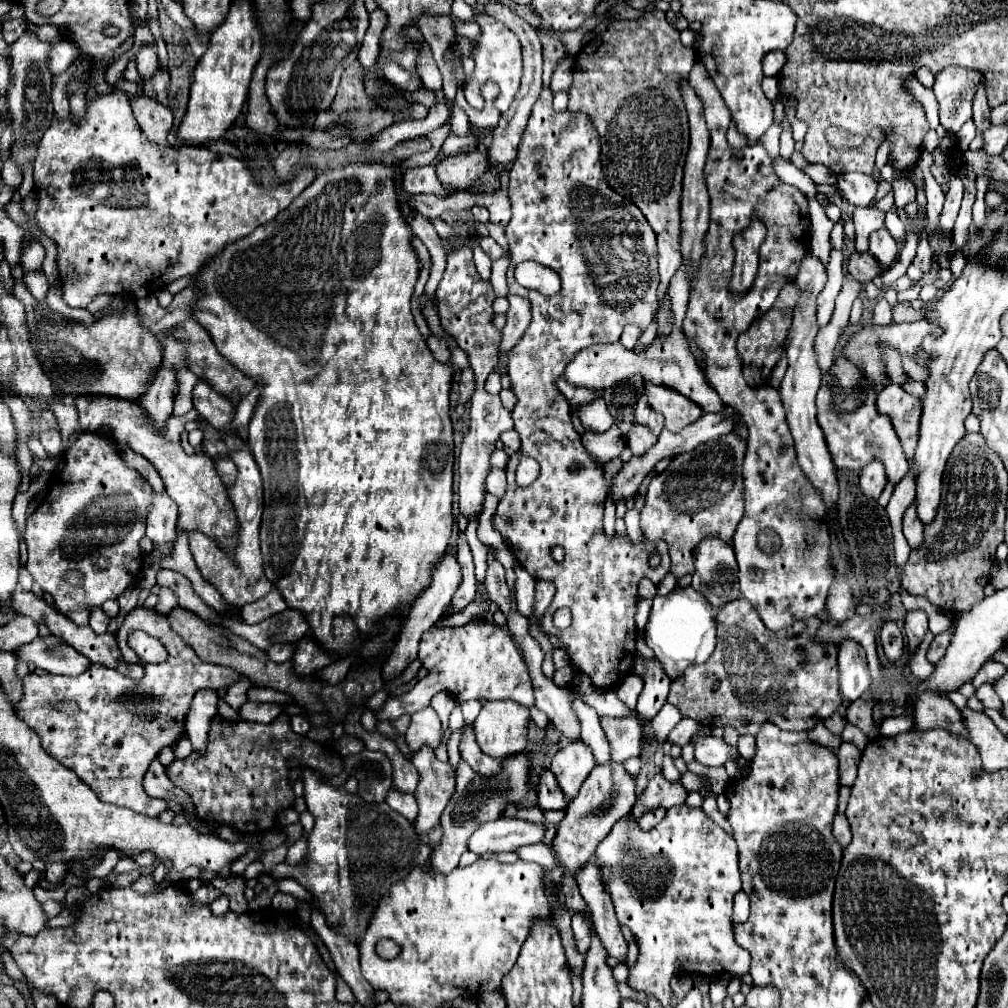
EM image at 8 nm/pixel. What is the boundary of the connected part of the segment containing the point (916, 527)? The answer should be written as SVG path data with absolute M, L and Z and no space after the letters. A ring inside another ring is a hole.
M910 505L904 513L904 537L910 545L910 549L914 549L914 551L922 549L922 545L924 545L924 525L918 521L914 505Z

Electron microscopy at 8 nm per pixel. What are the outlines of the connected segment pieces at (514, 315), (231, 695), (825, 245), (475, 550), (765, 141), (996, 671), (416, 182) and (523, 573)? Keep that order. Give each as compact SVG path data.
M508 295L509 307L506 313L506 324L502 329L502 341L498 347L498 355L506 355L522 337L530 323L530 305L526 299L518 295Z
M240 675L230 687L228 687L228 693L226 693L226 701L234 707L234 709L238 709L238 705L242 705L244 701L246 701L246 691L252 687L252 683L250 683L250 679L246 677L246 675Z
M814 199L810 201L810 219L812 219L812 229L810 229L810 253L814 257L822 259L822 265L828 267L830 261L830 231L834 223L826 217L824 207Z
M471 516L466 529L466 538L470 545L473 561L475 565L475 576L478 582L484 582L485 574L488 568L487 548L477 538L477 528L479 525L479 516Z
M774 123L774 125L764 133L764 137L760 139L760 143L766 147L768 155L774 157L774 159L780 155L780 153L778 153L778 139L780 139L780 133L782 133L782 129Z
M988 661L988 663L984 663L984 665L978 669L978 673L972 677L972 683L974 683L974 687L978 687L978 685L982 685L982 683L994 683L994 677L1000 677L1004 671L1006 671L1006 667L1004 667L1002 663Z
M426 165L426 167L414 167L414 169L406 169L402 179L400 179L400 187L414 195L414 193L434 193L434 195L448 195L448 191L442 189L442 183L438 181L434 167Z
M514 565L516 571L516 601L518 601L518 611L522 611L524 615L532 617L532 603L534 603L534 577L522 567L522 565Z

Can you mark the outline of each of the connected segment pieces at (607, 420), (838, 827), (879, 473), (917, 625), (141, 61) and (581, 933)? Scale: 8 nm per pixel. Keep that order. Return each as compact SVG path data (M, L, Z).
M602 397L574 407L574 413L580 417L580 423L584 425L584 429L590 429L596 433L608 431L614 423L614 417L610 415Z
M836 813L832 833L834 833L834 837L838 839L838 843L842 847L846 847L852 841L852 831L850 831L850 825L848 825L848 819L846 819L844 813Z
M872 461L860 473L860 489L868 499L878 499L882 489L886 487L886 483L888 483L886 473L884 473L880 461Z
M908 611L904 633L906 633L906 641L908 641L906 647L908 647L910 655L918 649L918 645L924 639L926 631L928 631L928 617L926 617L926 613L924 611Z
M142 49L142 51L136 55L136 59L138 59L138 73L140 73L140 77L144 77L144 79L150 79L150 77L156 75L156 71L160 69L154 49Z
M572 913L572 931L574 931L574 939L576 939L578 953L586 953L588 943L590 943L590 925L578 913Z

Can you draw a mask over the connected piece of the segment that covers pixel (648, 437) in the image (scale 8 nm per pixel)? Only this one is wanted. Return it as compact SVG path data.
M634 423L630 433L626 435L626 443L628 443L628 447L632 449L634 455L646 453L652 445L656 445L656 441L658 441L658 437L650 431L650 427L640 425L640 423Z

